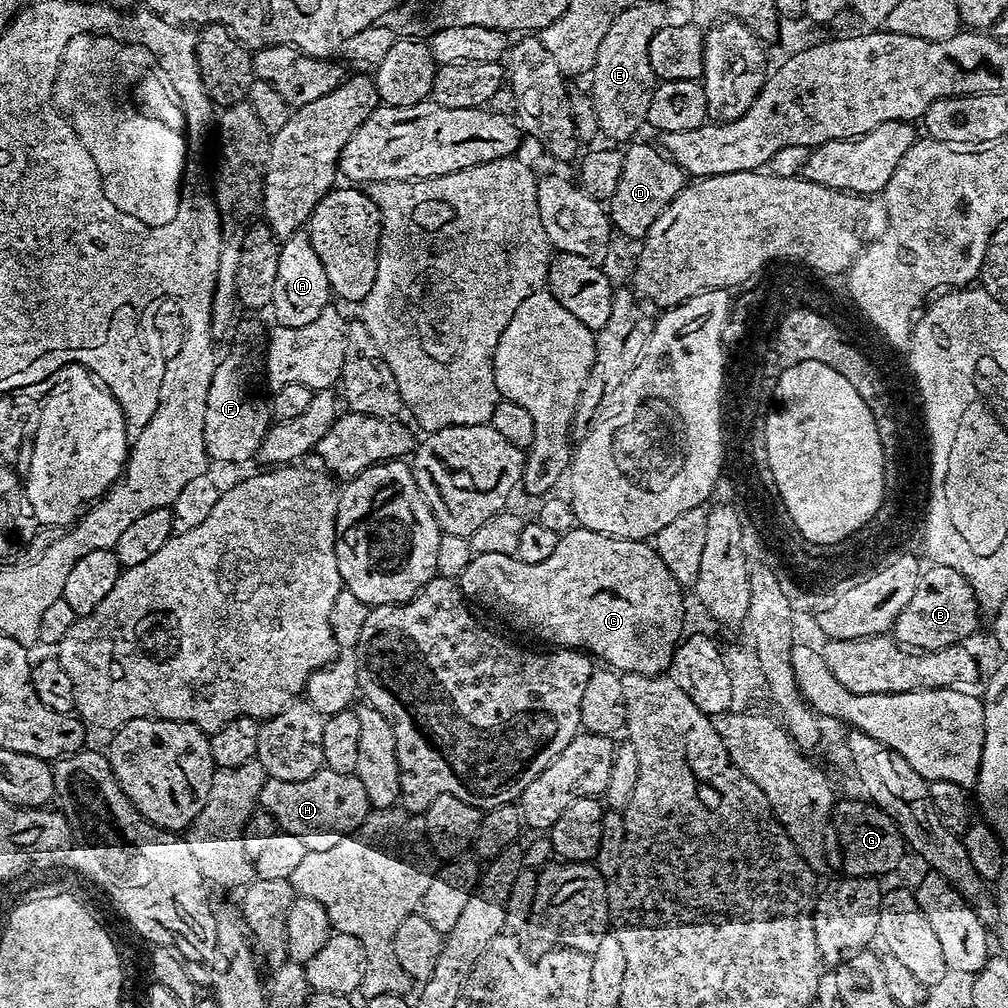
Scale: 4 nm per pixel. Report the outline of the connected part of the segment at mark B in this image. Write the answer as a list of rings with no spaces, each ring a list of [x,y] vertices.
[[[932,564],[929,569],[921,575],[914,598],[894,625],[895,639],[908,650],[937,652],[940,648],[963,645],[980,624],[981,601],[972,582],[958,570],[950,570],[950,566]]]

